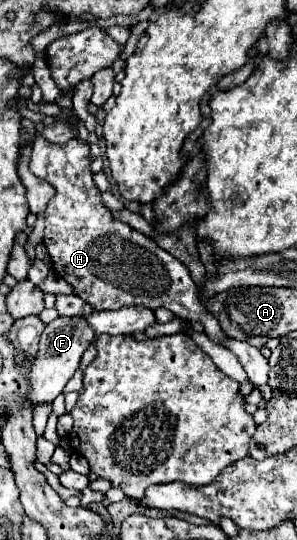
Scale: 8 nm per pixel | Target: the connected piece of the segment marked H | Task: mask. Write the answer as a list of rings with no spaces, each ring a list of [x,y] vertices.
[[[36,138],[32,146],[32,174],[46,180],[56,190],[54,198],[46,206],[44,230],[44,246],[52,260],[54,272],[64,278],[74,288],[74,294],[86,300],[94,310],[118,310],[124,306],[146,306],[156,310],[158,306],[164,306],[188,322],[202,322],[204,332],[212,342],[226,344],[226,348],[238,356],[256,388],[266,384],[268,360],[258,348],[246,342],[236,342],[222,332],[218,320],[198,298],[198,286],[190,278],[188,268],[172,254],[162,250],[152,238],[112,218],[100,200],[100,190],[92,180],[88,154],[90,148],[78,138],[72,138],[64,144],[50,144],[42,138]]]

